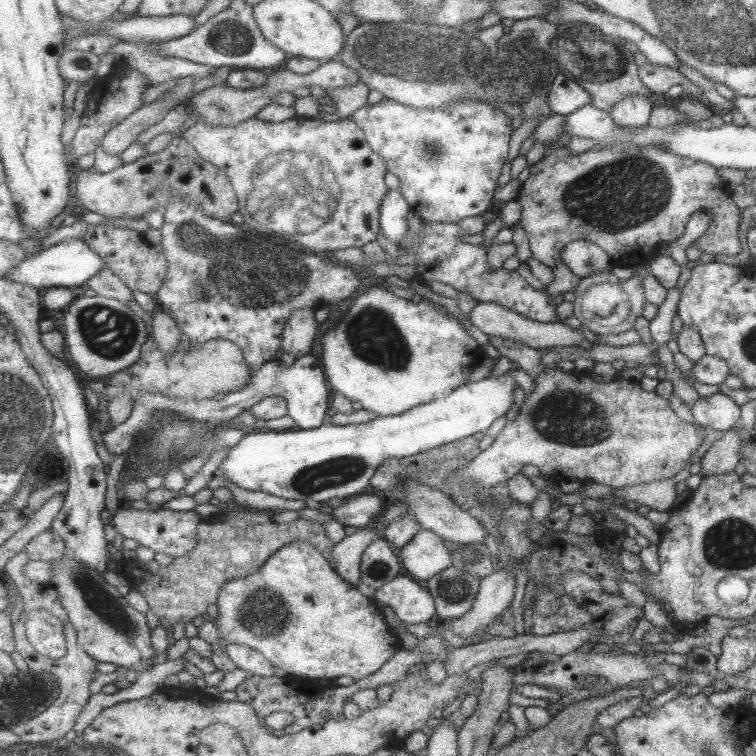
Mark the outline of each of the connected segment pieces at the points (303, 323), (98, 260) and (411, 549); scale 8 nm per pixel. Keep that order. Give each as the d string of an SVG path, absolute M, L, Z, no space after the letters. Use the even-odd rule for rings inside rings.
M302 308L296 312L285 328L284 350L294 354L297 359L309 355L320 332L320 325L314 308Z
M68 238L68 240L62 240L60 244L44 250L36 256L30 255L28 260L24 260L16 268L16 272L12 272L12 276L8 276L7 280L30 285L40 290L48 290L53 287L76 288L76 286L86 285L86 282L89 283L104 268L110 270L102 256L94 251L88 243L80 238Z
M422 528L399 550L399 557L404 563L406 574L420 582L451 566L444 538Z

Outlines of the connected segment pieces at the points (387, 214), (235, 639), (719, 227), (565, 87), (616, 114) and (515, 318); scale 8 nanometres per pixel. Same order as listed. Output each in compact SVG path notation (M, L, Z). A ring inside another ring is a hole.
M399 189L388 191L382 200L379 212L381 233L396 246L399 246L408 232L406 215L410 210L411 206L403 198Z
M308 541L287 544L258 572L227 583L219 605L221 615L215 622L220 630L219 644L253 646L289 676L300 676L312 683L340 676L363 679L379 671L401 649L399 637L384 620L376 600L362 595L357 585L348 582L331 560Z
M557 142L546 143L545 155L530 165L530 175L519 189L517 198L521 206L521 219L518 223L529 235L532 258L550 267L554 281L542 291L555 298L562 292L576 290L582 277L578 277L562 263L562 250L574 240L586 240L602 248L614 261L624 267L649 264L662 243L672 243L685 232L688 219L694 212L714 213L714 219L704 235L695 242L702 253L713 256L736 256L741 251L738 239L741 211L731 198L731 186L720 179L717 168L709 162L690 157L678 156L663 149L660 145L634 145L620 143L603 149L589 149L573 154L568 146L557 147Z
M564 72L554 77L547 98L551 112L566 116L590 102L590 93L578 83L578 80L567 76Z
M627 94L612 105L609 113L620 128L637 130L646 127L652 108L652 102L646 97Z
M479 302L470 312L470 321L472 325L477 326L487 335L518 340L535 349L542 349L547 346L578 346L585 337L589 336L584 329L571 329L563 322L540 323L495 303Z

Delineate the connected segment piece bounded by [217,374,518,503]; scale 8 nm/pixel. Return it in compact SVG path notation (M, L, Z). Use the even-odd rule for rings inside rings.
M504 374L499 378L492 376L479 382L462 384L443 399L427 402L399 415L377 416L364 424L336 426L326 422L320 428L312 430L297 427L283 431L247 430L245 437L223 460L217 473L221 471L223 478L240 488L260 490L288 500L306 501L307 498L308 500L312 498L319 503L327 503L332 498L350 498L368 488L370 480L382 466L383 460L415 455L463 439L476 432L486 432L497 418L508 412L517 394L516 383L510 375Z

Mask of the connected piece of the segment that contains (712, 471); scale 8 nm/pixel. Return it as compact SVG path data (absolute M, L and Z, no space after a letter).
M736 425L724 431L723 436L713 442L701 460L701 475L709 477L734 472L735 467L741 463L739 455L741 444L743 438Z

